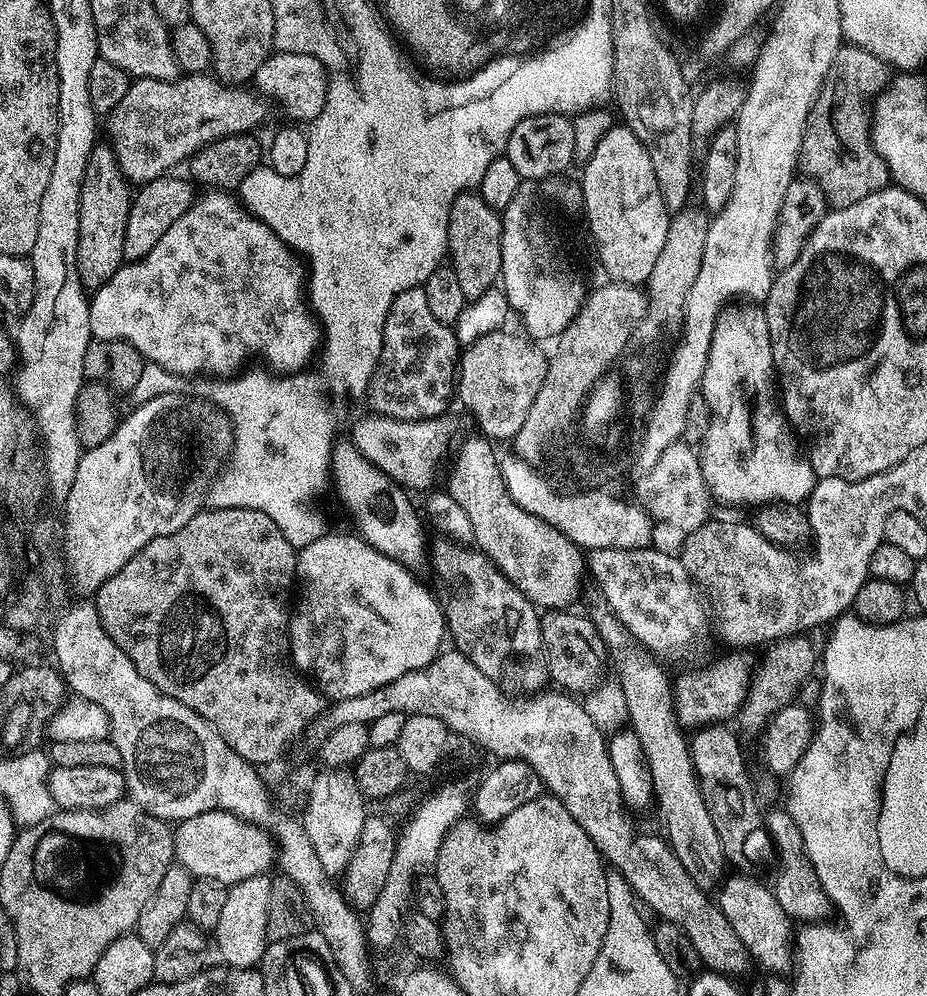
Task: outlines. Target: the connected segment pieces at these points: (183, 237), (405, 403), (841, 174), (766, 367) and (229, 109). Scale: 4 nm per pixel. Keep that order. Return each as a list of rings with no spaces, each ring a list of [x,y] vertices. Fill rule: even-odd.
[[[212,190],[201,195],[195,204],[192,204],[166,234],[150,254],[146,254],[141,260],[125,262],[120,265],[119,270],[114,273],[101,288],[91,293],[88,301],[90,310],[90,330],[97,340],[124,340],[130,346],[134,346],[150,364],[162,366],[162,370],[173,372],[179,376],[193,377],[196,372],[212,372],[208,374],[230,374],[239,369],[248,352],[257,352],[264,356],[265,360],[280,374],[295,374],[305,367],[304,364],[312,354],[312,350],[318,346],[318,328],[311,315],[306,316],[306,272],[296,262],[297,257],[291,252],[287,245],[283,244],[277,236],[265,224],[257,220],[250,212],[246,211],[235,199],[232,200],[227,191]]]
[[[423,287],[402,290],[394,298],[386,314],[386,326],[382,334],[380,363],[377,364],[372,381],[368,384],[366,400],[372,403],[371,411],[381,416],[399,420],[423,420],[436,418],[448,408],[448,399],[454,396],[454,375],[458,370],[458,347],[453,329],[447,324],[438,322],[426,303]]]
[[[845,43],[834,54],[834,62],[824,79],[822,90],[812,104],[812,114],[804,131],[804,147],[802,149],[802,168],[807,175],[816,180],[824,191],[824,198],[832,208],[854,206],[854,202],[862,202],[866,194],[889,187],[890,173],[884,159],[877,154],[872,144],[872,109],[874,101],[890,84],[890,66],[882,58],[870,54],[870,50],[858,48],[854,44]]]
[[[750,306],[746,312],[732,312],[723,317],[717,323],[714,334],[712,335],[712,346],[708,355],[708,365],[704,371],[704,377],[700,380],[699,391],[704,392],[704,400],[708,403],[708,408],[712,411],[712,421],[708,424],[708,433],[704,436],[704,452],[700,456],[700,465],[702,466],[702,474],[708,483],[708,491],[712,493],[717,501],[725,500],[728,504],[752,504],[751,506],[763,506],[773,502],[781,504],[799,505],[801,502],[807,501],[809,494],[812,493],[812,487],[816,485],[817,475],[810,463],[803,455],[800,449],[796,449],[798,445],[797,437],[794,435],[787,416],[782,411],[781,401],[778,399],[778,381],[776,378],[776,370],[774,368],[774,358],[772,357],[772,347],[770,346],[770,330],[766,326],[766,318],[763,311],[757,307]]]
[[[188,74],[174,80],[133,79],[126,90],[126,98],[122,98],[120,105],[110,113],[110,142],[116,149],[116,157],[121,170],[124,171],[124,179],[139,186],[179,169],[176,167],[180,163],[181,167],[191,160],[199,148],[213,144],[215,140],[255,133],[255,128],[267,118],[268,107],[269,101],[251,87],[225,84],[223,80],[208,74]]]

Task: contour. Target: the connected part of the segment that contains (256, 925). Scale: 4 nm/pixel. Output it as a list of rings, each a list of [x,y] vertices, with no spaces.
[[[265,874],[246,878],[242,882],[231,885],[226,894],[226,903],[221,916],[218,917],[218,926],[214,929],[214,948],[220,951],[220,956],[225,965],[229,968],[256,968],[264,956],[264,949],[270,941],[266,934],[266,914],[270,906],[270,886],[272,876]]]

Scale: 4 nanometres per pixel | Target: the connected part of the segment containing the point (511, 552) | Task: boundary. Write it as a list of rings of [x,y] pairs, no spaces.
[[[475,434],[464,445],[461,446],[460,450],[456,454],[456,461],[452,464],[452,473],[448,476],[448,484],[446,484],[446,490],[454,502],[458,502],[458,506],[462,506],[462,510],[466,510],[466,514],[470,518],[470,522],[474,525],[474,544],[475,547],[479,548],[481,552],[487,554],[492,561],[498,566],[498,570],[502,570],[502,574],[506,574],[506,578],[514,586],[518,586],[522,590],[522,594],[526,594],[526,598],[530,598],[530,602],[535,604],[537,609],[540,610],[568,610],[573,607],[572,604],[580,596],[580,582],[582,576],[586,574],[586,556],[585,553],[579,548],[574,542],[570,542],[570,538],[566,538],[566,534],[562,534],[554,526],[550,526],[550,522],[542,522],[542,518],[538,518],[534,514],[530,514],[518,507],[516,503],[510,498],[506,486],[502,482],[502,476],[500,474],[500,466],[498,461],[497,453],[492,453],[494,448],[493,441],[489,440],[487,436],[483,434]]]

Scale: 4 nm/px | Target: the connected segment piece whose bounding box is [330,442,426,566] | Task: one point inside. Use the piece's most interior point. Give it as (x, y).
(386, 519)

